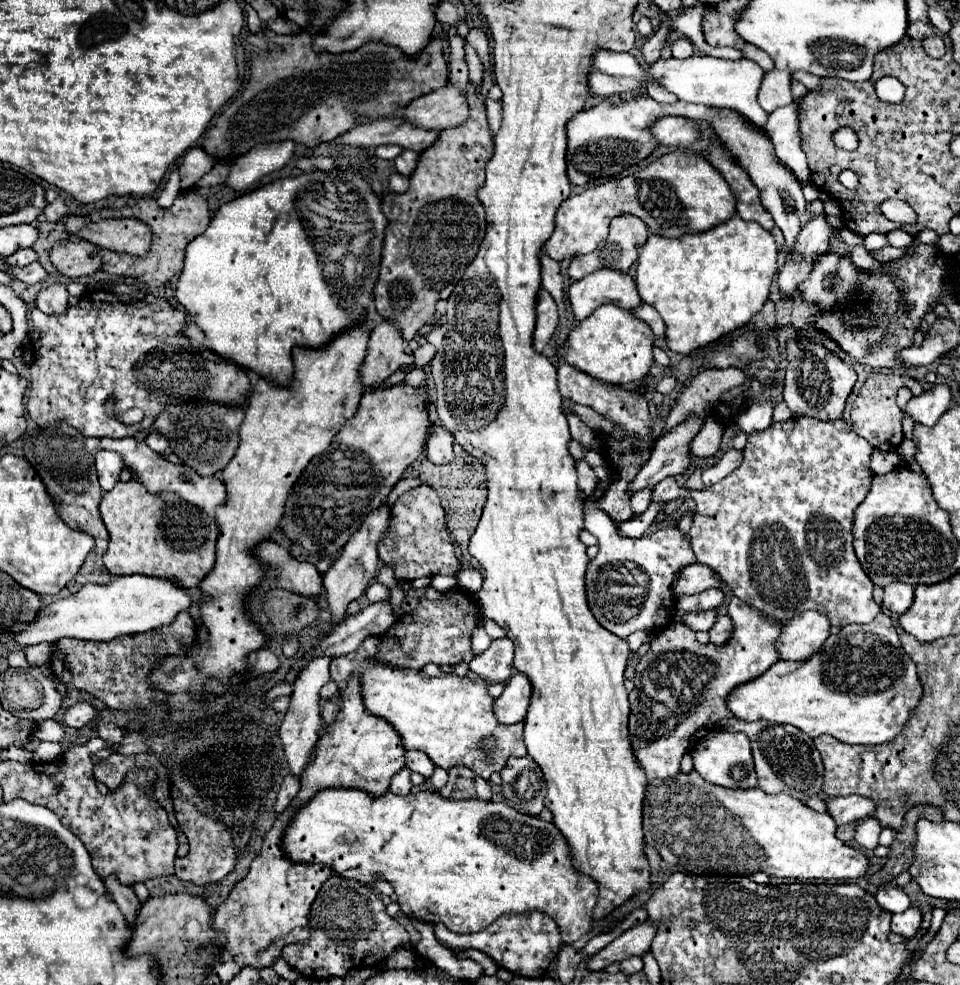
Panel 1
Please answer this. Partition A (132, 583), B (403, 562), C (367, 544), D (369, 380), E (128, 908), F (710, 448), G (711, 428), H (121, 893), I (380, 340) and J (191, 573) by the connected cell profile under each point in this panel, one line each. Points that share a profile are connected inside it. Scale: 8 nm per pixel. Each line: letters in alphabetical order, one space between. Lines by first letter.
A
B
C
D I
E H
F G
J

